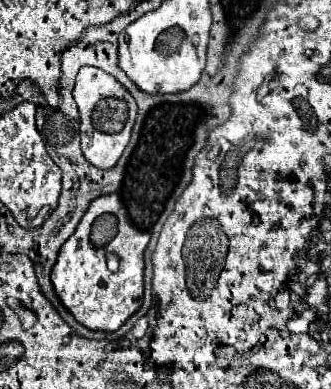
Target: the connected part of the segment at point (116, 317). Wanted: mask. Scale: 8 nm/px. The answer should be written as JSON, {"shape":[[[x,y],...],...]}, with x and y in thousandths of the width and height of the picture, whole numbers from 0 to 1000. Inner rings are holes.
{"shape":[[[350,496],[284,512],[242,573],[254,578],[260,568],[260,594],[272,599],[272,578],[284,573],[284,563],[314,548],[338,548],[356,558],[356,604],[320,635],[290,640],[266,625],[254,630],[254,620],[248,630],[236,630],[242,620],[236,620],[236,589],[230,589],[224,609],[211,609],[211,620],[187,630],[151,712],[163,733],[163,753],[181,769],[181,779],[224,810],[224,820],[242,835],[266,841],[272,851],[356,851],[381,830],[381,820],[423,794],[429,753],[435,753],[435,722],[429,722],[435,661],[429,656],[453,620],[453,594],[405,589],[405,578],[381,568],[381,548],[369,548],[369,517],[356,517]],[[338,645],[363,666],[363,686],[350,702],[332,702],[320,681],[320,656]]]}

